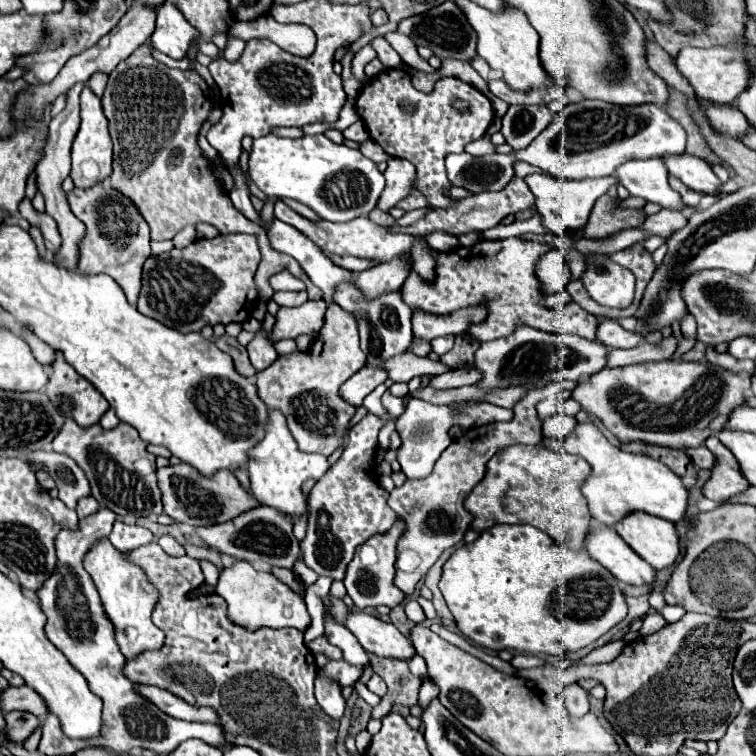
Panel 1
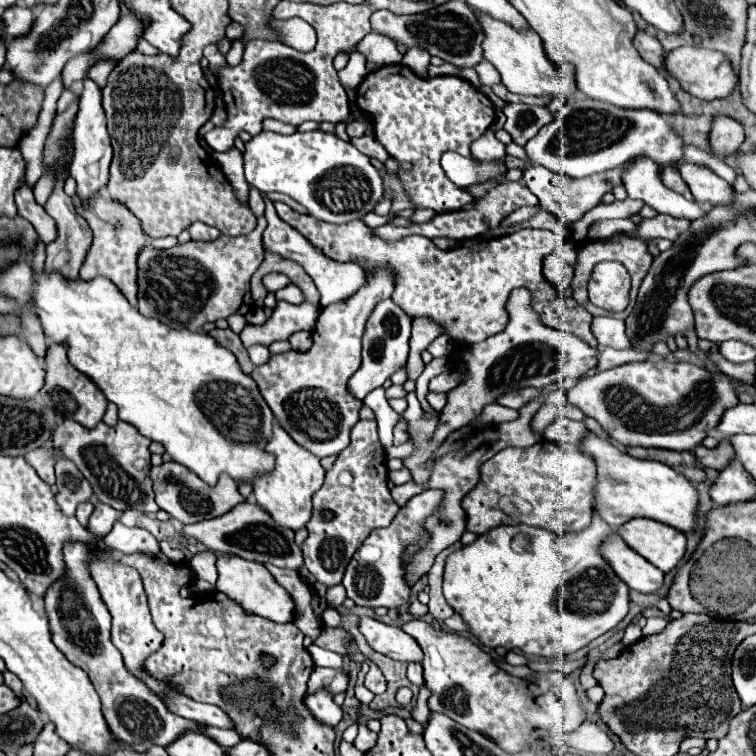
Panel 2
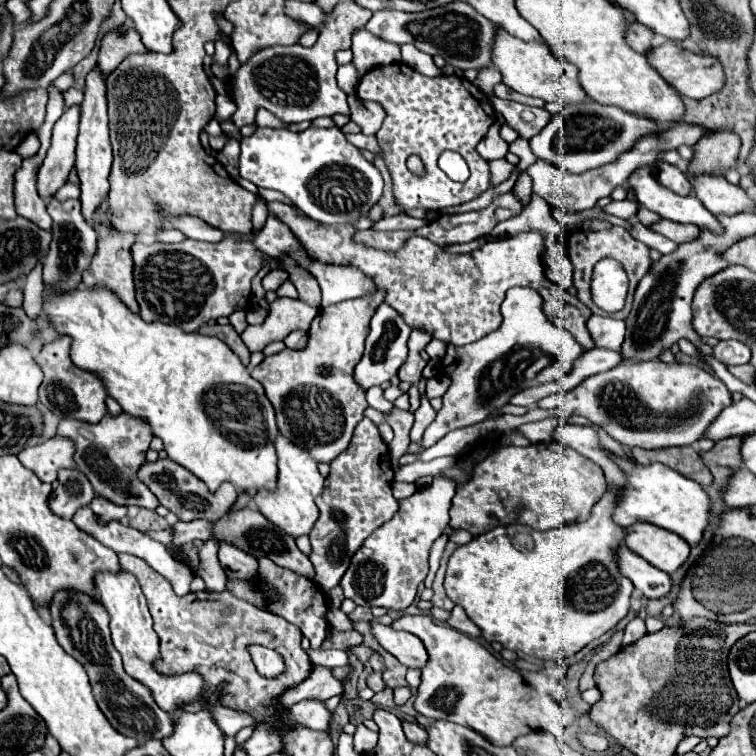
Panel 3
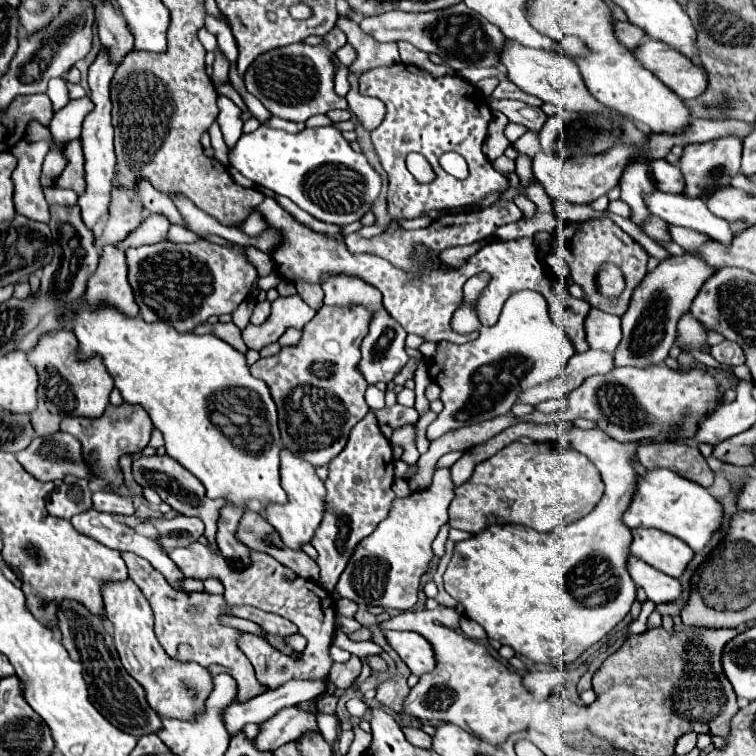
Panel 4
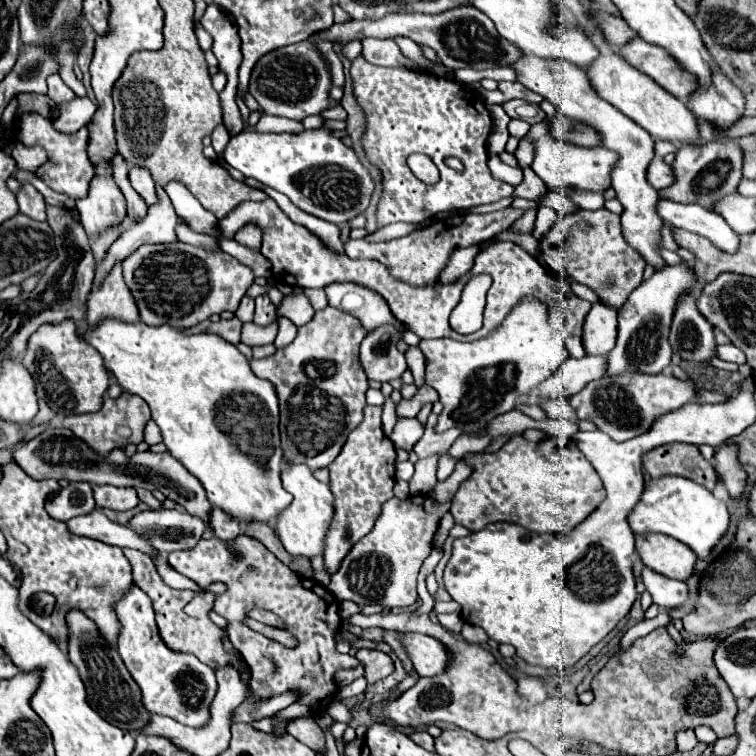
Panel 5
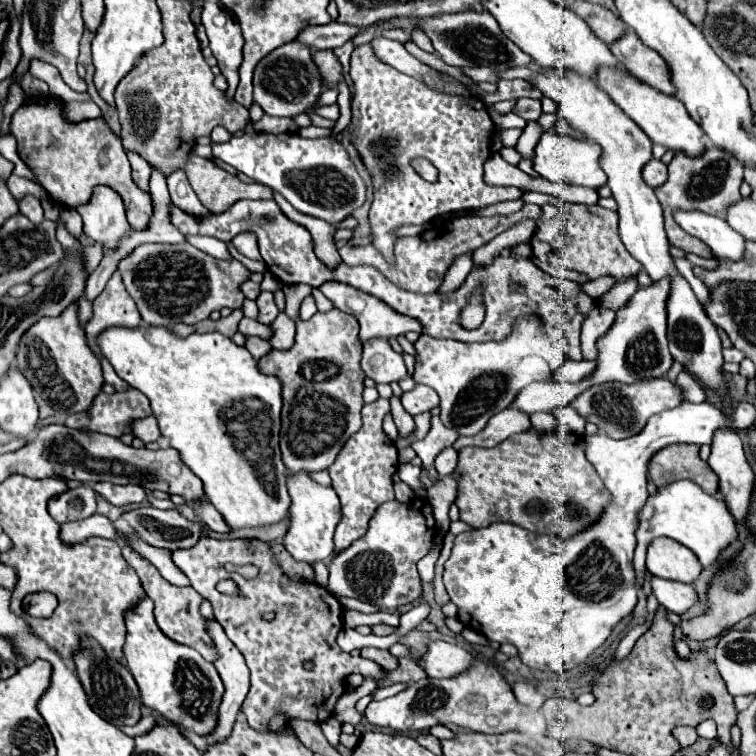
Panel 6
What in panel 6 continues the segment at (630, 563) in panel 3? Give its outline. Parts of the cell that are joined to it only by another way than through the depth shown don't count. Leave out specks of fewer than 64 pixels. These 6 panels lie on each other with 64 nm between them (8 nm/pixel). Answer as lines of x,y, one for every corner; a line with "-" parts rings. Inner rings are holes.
652,574
650,586
652,586
652,594
660,602
660,606
664,606
668,612
682,614
698,602
696,590
690,584
680,584
676,580
666,580
666,578

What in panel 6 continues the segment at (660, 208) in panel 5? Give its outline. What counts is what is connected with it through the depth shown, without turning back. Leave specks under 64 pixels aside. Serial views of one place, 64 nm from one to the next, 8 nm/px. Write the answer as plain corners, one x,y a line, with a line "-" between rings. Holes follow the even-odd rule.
674,210
672,216
684,232
708,244
716,256
740,260
740,254
744,252
744,238
738,232
732,232
726,220
698,210

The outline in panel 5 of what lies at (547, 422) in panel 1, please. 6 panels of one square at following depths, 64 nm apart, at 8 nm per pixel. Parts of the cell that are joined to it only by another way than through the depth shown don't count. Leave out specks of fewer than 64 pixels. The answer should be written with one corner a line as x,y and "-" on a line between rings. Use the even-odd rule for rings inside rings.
740,394
726,404
688,404
680,410
658,418
652,428
628,442
614,442
608,434
594,430
572,434
572,440
580,452
590,460
590,464
600,474
606,498
604,502
578,526
566,534
536,534
518,524
496,522
486,528
472,532
466,538
454,540
452,558
444,570
446,592
462,606
462,618
470,624
478,624
486,634
500,642
512,644
516,656
534,666
558,668
574,666
594,644
598,644
632,608
638,592
632,574
632,554
634,554
634,532
628,528
628,512
640,500
644,488
642,476
642,454
668,442
686,444
710,444
718,448
730,438
730,416
740,416

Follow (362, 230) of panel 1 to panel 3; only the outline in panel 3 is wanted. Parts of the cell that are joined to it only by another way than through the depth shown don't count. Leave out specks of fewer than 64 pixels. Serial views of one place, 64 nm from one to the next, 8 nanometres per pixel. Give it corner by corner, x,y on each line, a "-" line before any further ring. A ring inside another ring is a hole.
268,202
268,208
272,208
278,220
292,228
294,236
302,242
304,250
312,258
326,264
350,264
360,268
364,274
372,276
376,286
388,290
386,304
392,304
392,308
396,308
404,320
408,320
410,328
424,330
432,334
432,338
440,338
454,346
464,346
484,338
502,324
500,304
504,302
506,290
512,286
528,286
542,296
544,314
550,322
568,330
584,350
594,348
594,340
586,328
592,312
580,304
576,296
570,296
556,282
544,276
540,260
546,248
544,232
528,230
510,238
490,240
482,248
466,254
450,254
422,236
412,236
396,252
382,252
356,242
354,234
358,230
354,224
318,224
316,220
310,220
306,214
296,212
292,206
282,202

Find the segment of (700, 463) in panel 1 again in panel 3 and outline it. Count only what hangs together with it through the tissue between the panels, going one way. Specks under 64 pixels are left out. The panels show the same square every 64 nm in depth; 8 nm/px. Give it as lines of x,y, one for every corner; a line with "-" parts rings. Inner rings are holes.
740,436
718,440
710,452
700,452
700,456
704,462
716,462
718,466
728,466
732,470
744,468
744,462
740,460
740,440

